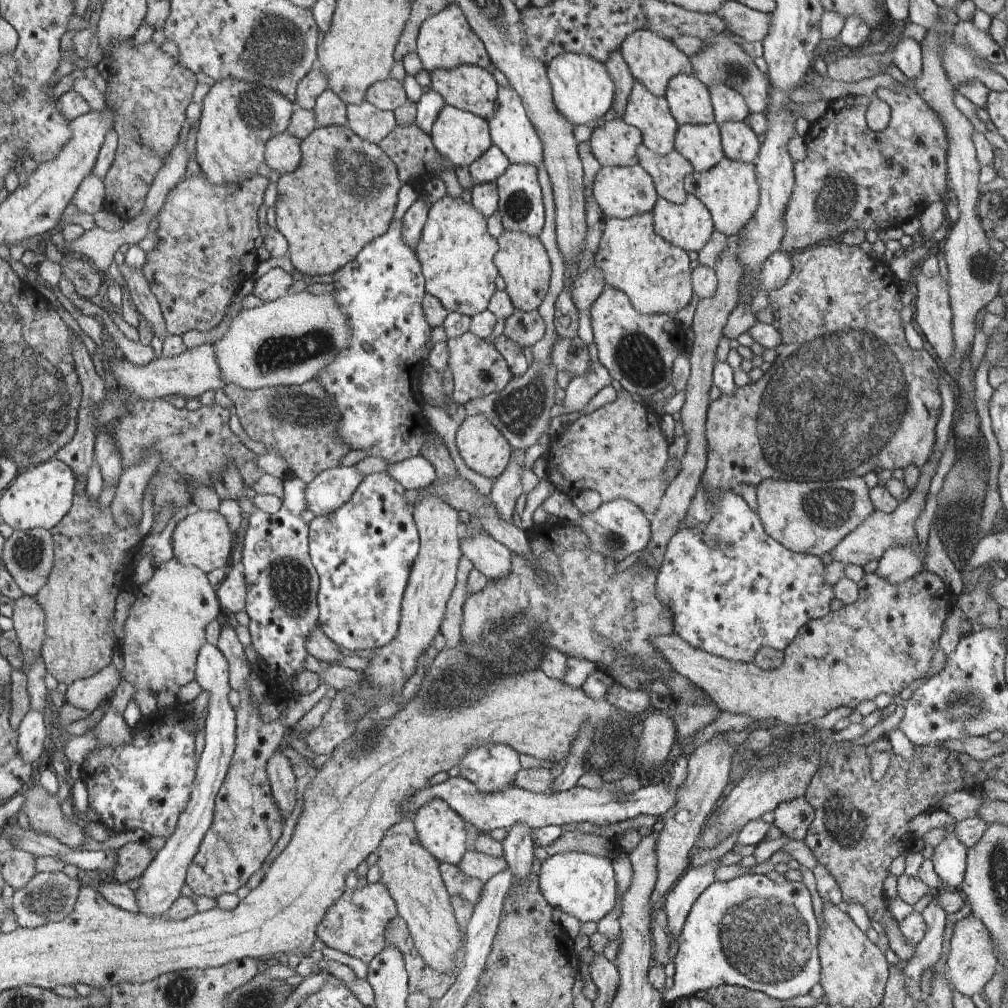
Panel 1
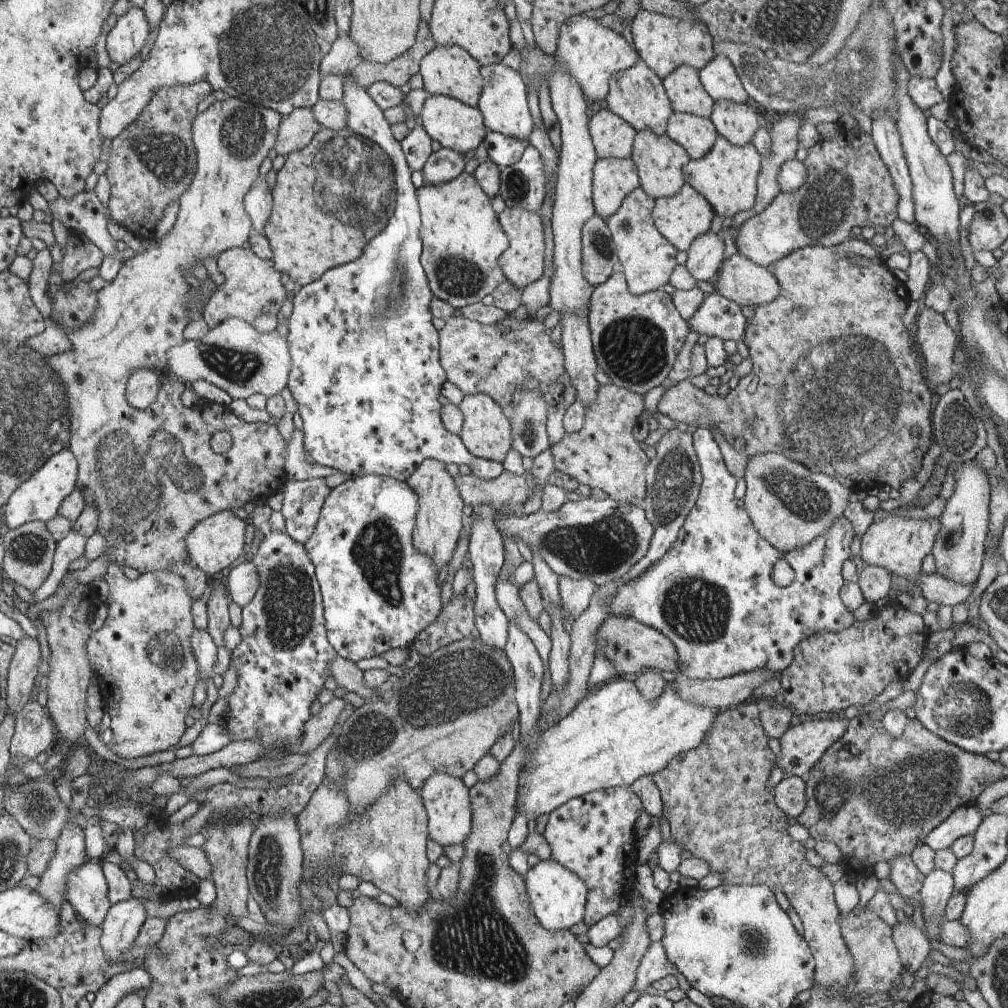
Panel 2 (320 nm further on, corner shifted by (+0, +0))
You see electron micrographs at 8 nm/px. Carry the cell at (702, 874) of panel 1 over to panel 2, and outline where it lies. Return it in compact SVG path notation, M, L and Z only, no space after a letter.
M651 943L638 966L637 980L632 990L645 994L648 989L651 989L652 982L667 975L675 976L677 972L677 967L667 960L661 943Z

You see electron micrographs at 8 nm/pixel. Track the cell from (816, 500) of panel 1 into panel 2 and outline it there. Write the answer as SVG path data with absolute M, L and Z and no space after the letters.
M778 452L748 456L742 477L745 492L740 504L757 534L781 552L806 545L822 535L835 519L843 516L850 492L830 475L807 470Z

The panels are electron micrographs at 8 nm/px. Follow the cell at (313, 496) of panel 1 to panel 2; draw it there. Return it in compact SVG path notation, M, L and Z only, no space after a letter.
M323 478L305 479L302 481L288 480L282 487L282 500L279 508L284 518L284 532L298 544L304 542L311 536L318 514L327 494L331 489L324 484Z

